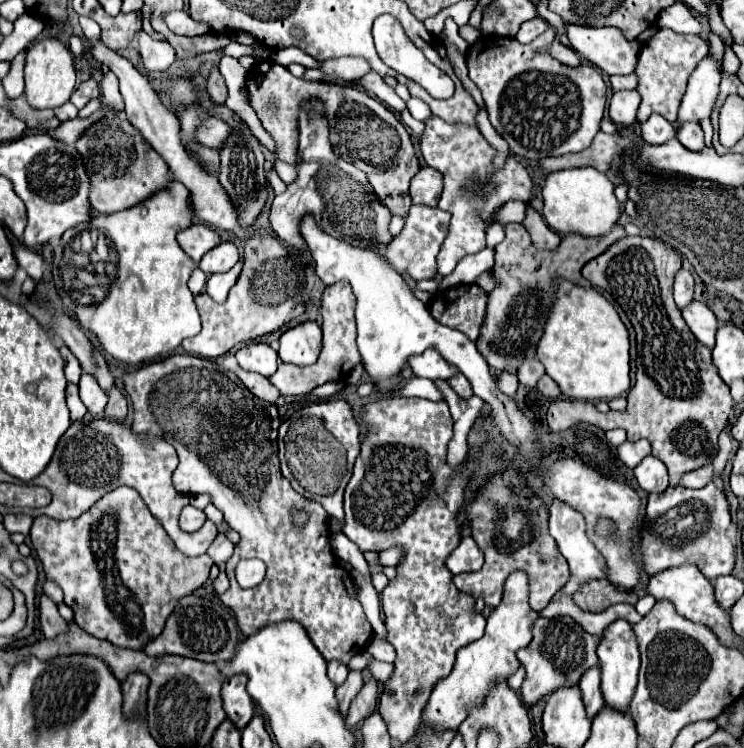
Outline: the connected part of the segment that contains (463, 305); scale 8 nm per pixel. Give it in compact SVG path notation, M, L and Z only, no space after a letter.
M477 285L437 291L431 297L429 311L437 323L457 329L471 341L477 341L487 315L487 293Z

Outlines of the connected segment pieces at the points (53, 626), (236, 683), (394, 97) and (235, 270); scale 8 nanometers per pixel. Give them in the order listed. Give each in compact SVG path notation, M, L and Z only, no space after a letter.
M45 593L39 595L39 623L41 623L41 631L49 639L67 631L67 621L59 615L57 605Z
M233 675L223 681L223 707L237 729L243 729L255 713L255 703L247 695L247 677Z
M375 71L367 73L365 77L361 77L361 81L357 83L357 87L363 87L365 91L371 91L373 95L377 95L393 111L403 111L405 109L405 101L395 93L395 89L391 89L381 79L381 75L375 75Z
M237 263L235 267L231 267L231 269L225 271L225 273L211 275L209 281L207 281L207 293L209 293L217 303L223 303L223 301L227 299L227 293L231 291L231 287L237 283L239 273L241 273L241 263Z

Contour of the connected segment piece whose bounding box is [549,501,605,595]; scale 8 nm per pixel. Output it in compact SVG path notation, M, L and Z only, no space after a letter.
M557 501L551 505L549 513L551 513L551 517L549 517L549 533L555 539L561 555L567 559L569 571L571 571L571 579L561 589L561 595L573 595L575 591L579 591L579 587L583 583L587 583L591 579L605 579L605 561L603 561L599 551L593 547L593 543L585 535L583 515L579 515L569 505L563 505L563 503L557 503Z

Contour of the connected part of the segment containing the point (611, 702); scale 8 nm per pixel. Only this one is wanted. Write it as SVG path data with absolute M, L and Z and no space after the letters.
M619 619L605 629L603 641L597 647L597 657L601 665L601 693L605 697L605 703L613 709L627 711L637 685L637 671L639 671L639 645L627 621Z

